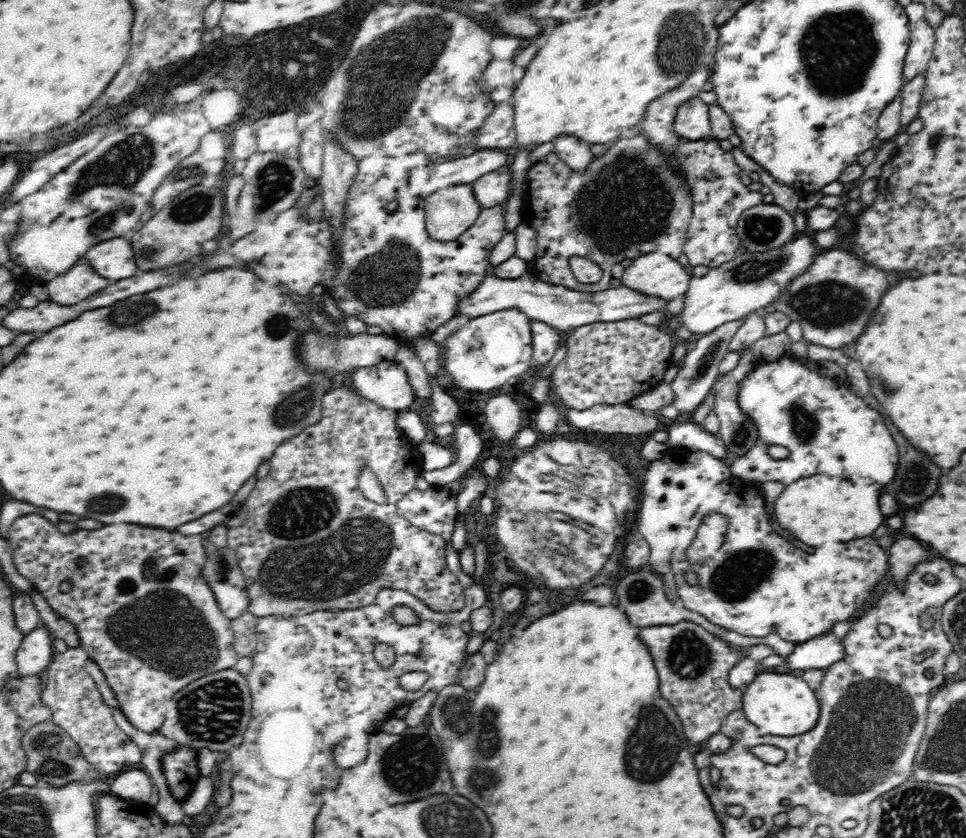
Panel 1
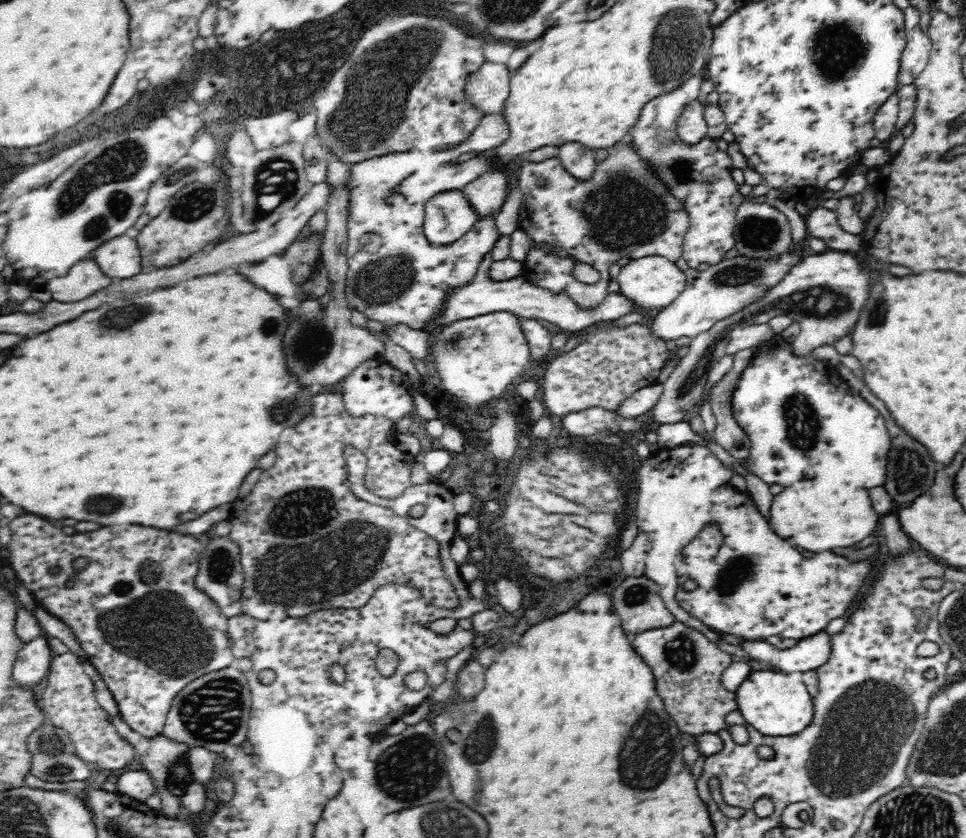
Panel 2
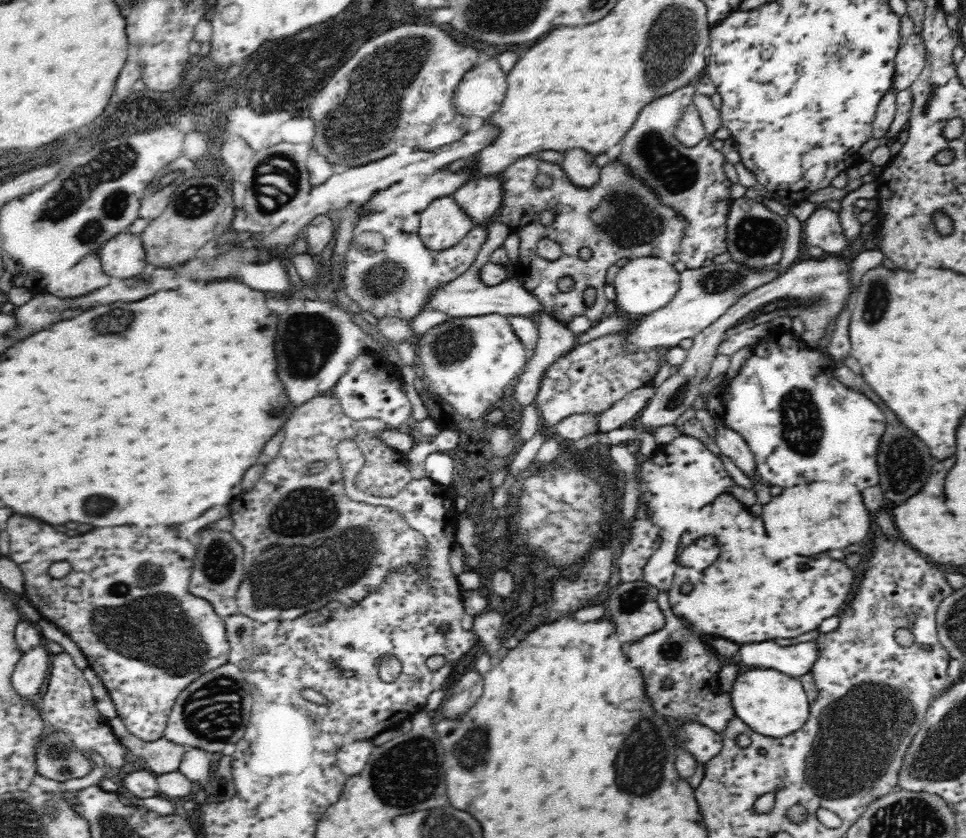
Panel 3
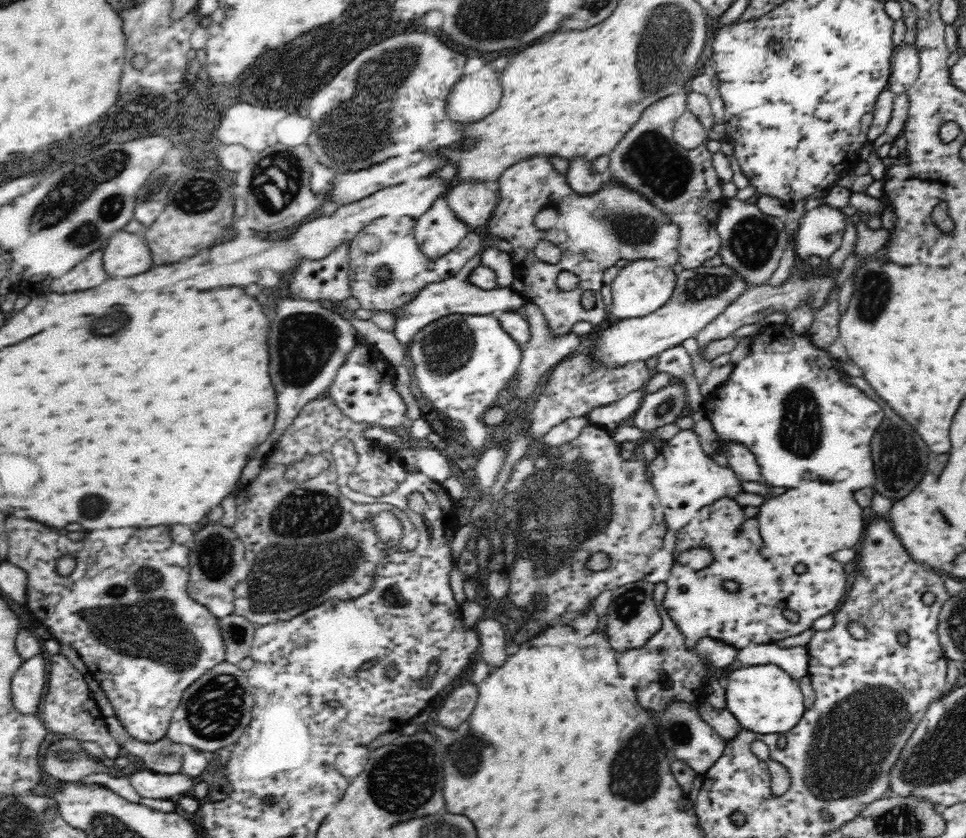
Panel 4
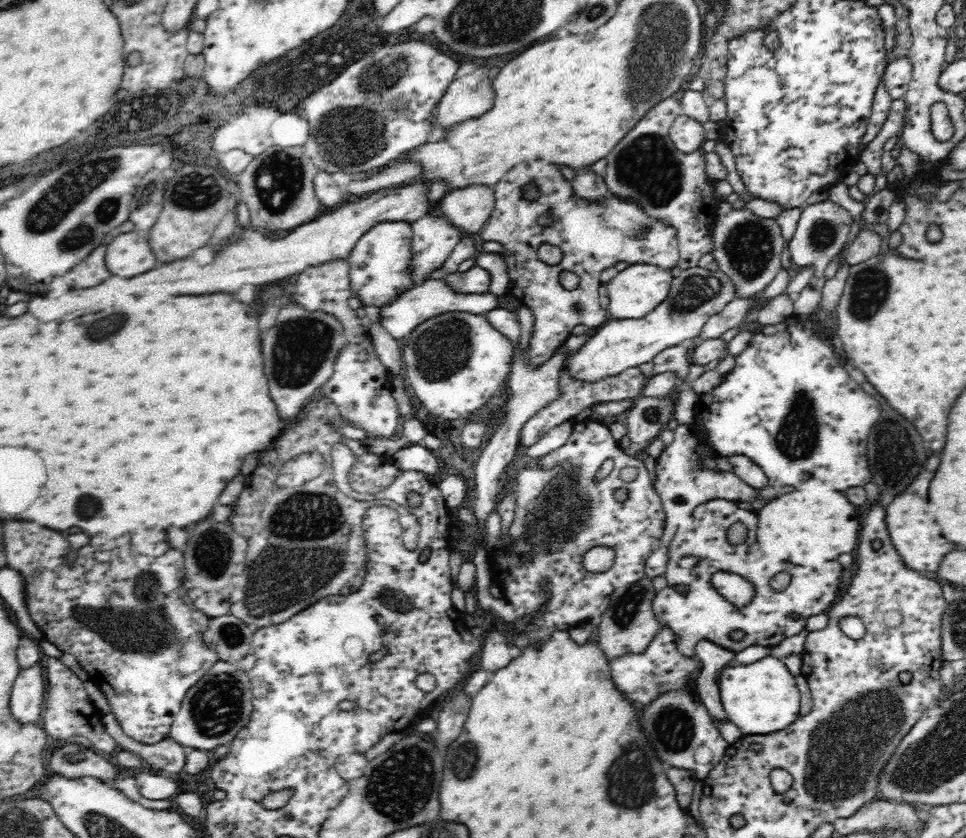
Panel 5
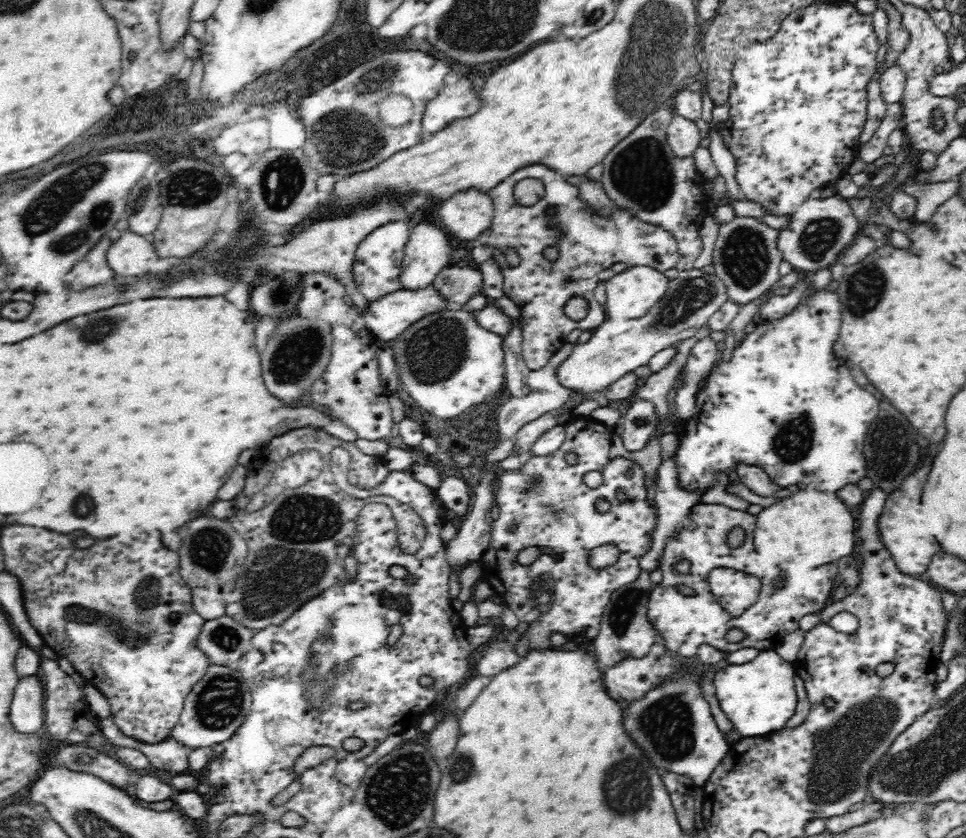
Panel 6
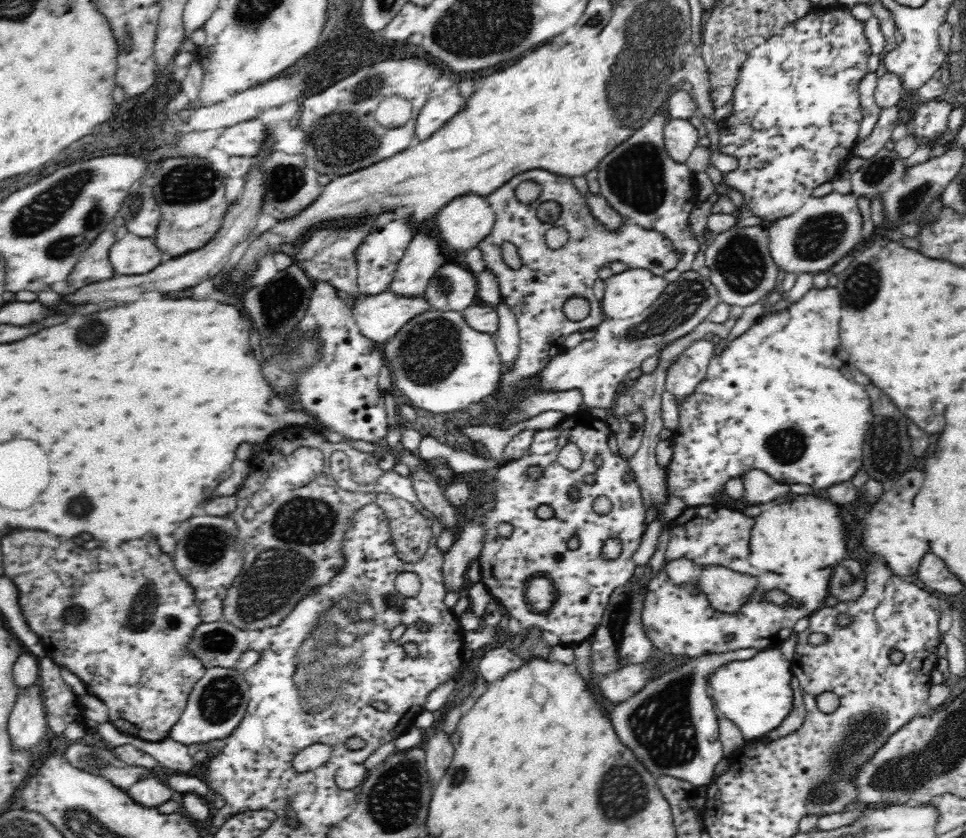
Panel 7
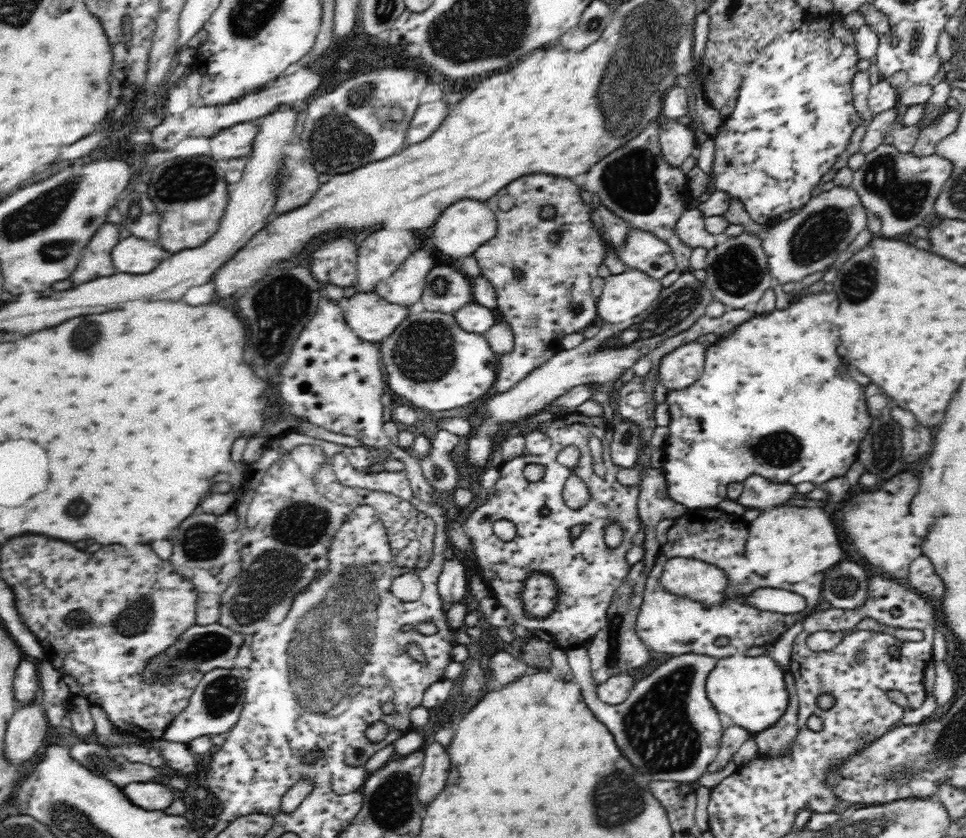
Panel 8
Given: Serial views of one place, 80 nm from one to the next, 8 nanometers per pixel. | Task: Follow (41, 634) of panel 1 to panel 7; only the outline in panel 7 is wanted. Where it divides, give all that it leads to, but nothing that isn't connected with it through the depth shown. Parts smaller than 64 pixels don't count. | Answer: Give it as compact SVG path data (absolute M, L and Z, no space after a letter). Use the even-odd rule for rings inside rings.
M29 686L19 692L10 714L8 734L12 736L12 748L20 752L31 752L44 738L47 727L41 687Z

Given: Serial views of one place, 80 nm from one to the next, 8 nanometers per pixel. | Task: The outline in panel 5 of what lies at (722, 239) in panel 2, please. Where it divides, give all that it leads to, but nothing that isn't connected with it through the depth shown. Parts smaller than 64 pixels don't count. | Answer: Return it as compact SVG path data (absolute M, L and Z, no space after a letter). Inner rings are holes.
M678 97L660 101L646 113L634 128L605 156L604 182L611 195L624 201L634 201L646 215L676 229L682 270L698 267L701 256L714 248L710 237L719 205L714 196L714 182L706 175L702 148L682 153L670 140L670 127L676 116L682 115Z

